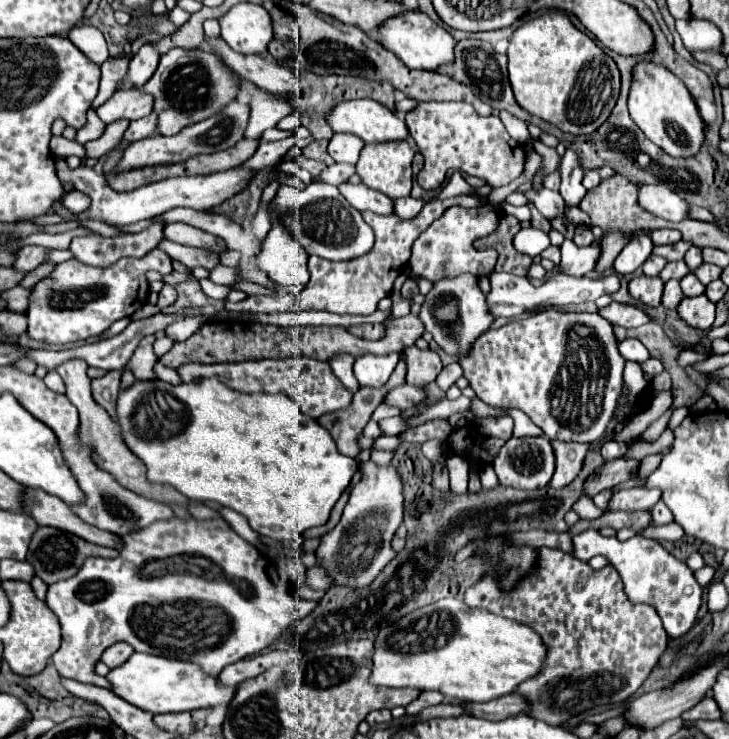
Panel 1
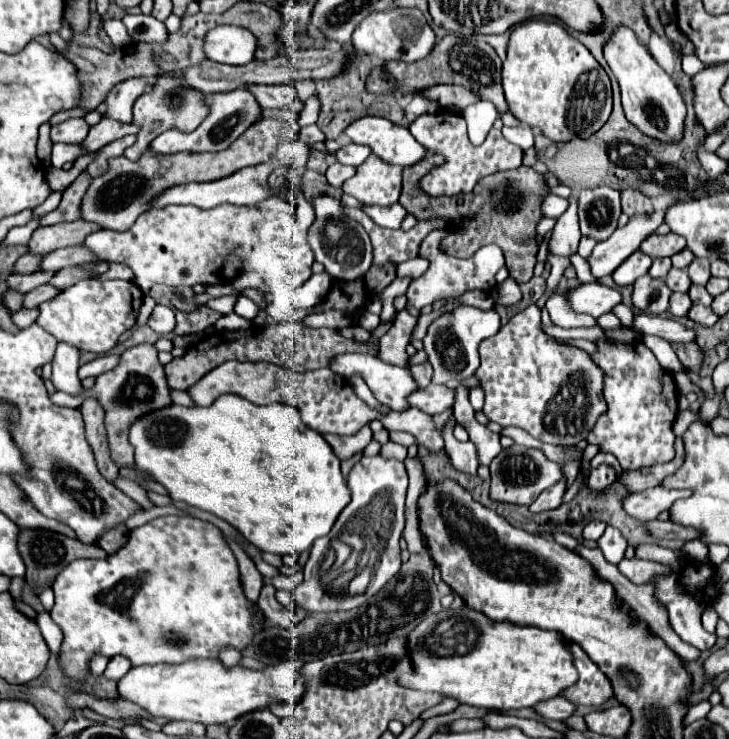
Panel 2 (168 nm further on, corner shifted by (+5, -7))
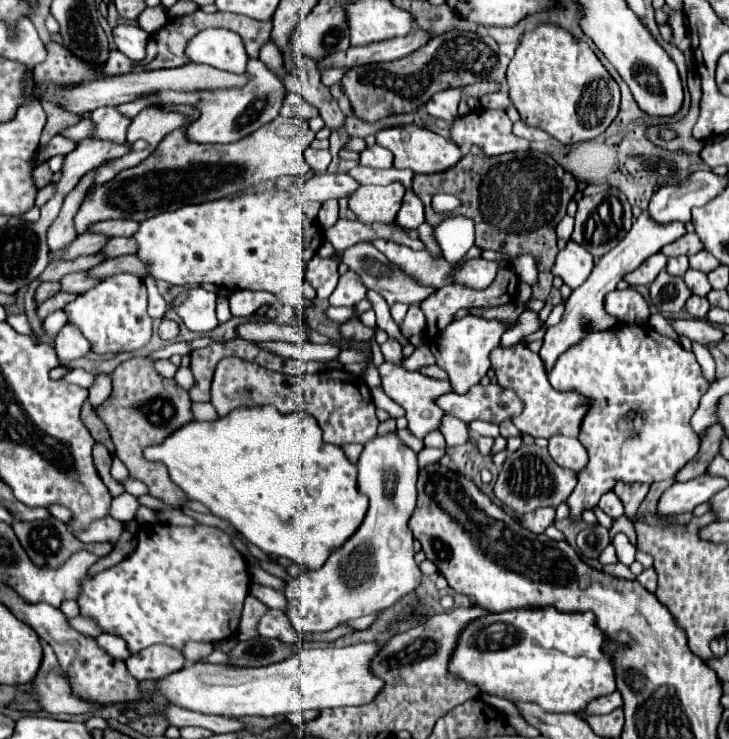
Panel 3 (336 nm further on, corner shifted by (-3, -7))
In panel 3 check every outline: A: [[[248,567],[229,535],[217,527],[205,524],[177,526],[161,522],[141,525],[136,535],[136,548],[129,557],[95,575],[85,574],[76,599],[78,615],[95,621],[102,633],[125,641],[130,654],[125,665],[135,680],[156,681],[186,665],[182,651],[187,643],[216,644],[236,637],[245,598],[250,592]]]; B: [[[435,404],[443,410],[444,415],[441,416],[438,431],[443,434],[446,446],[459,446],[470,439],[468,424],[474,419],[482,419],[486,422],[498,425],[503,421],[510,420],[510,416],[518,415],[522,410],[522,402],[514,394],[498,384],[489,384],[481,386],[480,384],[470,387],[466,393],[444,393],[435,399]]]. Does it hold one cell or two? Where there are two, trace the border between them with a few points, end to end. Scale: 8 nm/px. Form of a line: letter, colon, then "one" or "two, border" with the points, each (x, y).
A: two, border (181, 652), (171, 646), (156, 644), (130, 654)
B: two, border (444, 414), (456, 416), (467, 424)

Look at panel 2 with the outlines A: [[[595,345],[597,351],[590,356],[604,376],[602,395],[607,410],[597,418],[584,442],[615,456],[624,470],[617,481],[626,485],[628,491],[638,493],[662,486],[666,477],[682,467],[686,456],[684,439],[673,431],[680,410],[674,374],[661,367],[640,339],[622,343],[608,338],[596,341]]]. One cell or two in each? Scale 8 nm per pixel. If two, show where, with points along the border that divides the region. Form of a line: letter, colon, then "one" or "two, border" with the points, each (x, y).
A: two, border (676, 436), (673, 444), (675, 453), (668, 462), (624, 471)

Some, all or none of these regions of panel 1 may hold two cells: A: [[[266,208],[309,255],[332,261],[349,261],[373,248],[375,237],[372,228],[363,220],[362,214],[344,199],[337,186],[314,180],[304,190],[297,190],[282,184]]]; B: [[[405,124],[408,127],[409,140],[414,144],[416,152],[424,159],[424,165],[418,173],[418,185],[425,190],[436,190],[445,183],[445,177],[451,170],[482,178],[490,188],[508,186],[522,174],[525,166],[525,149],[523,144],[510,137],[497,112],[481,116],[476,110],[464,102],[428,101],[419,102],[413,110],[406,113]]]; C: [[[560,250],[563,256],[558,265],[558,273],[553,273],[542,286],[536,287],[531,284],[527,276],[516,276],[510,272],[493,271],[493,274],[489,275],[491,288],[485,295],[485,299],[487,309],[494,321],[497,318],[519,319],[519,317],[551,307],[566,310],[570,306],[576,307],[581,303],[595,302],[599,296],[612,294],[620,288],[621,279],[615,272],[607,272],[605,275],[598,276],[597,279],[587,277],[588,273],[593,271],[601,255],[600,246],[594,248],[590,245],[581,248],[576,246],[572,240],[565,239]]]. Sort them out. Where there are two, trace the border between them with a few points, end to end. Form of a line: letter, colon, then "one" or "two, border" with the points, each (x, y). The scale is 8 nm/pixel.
A: one
B: one
C: two, border (558, 273), (573, 276), (586, 275)

